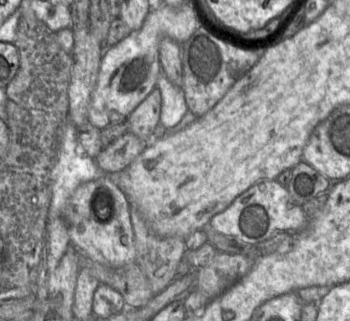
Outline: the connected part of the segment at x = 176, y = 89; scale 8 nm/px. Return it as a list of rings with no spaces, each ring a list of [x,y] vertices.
[[[161,73],[158,77],[156,88],[161,94],[160,123],[170,129],[176,126],[188,111],[184,92],[180,86],[173,84]]]

